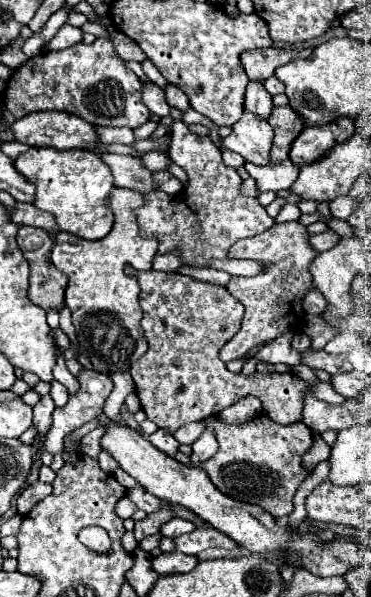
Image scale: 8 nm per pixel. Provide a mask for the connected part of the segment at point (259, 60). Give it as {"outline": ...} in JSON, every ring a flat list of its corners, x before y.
{"outline":[[311,47,309,49,292,50,292,49,255,49,255,51,245,51,241,55,241,63,247,71,249,81,265,81,267,77,273,75,273,71,289,61,293,61,295,57,309,57,311,55]]}

